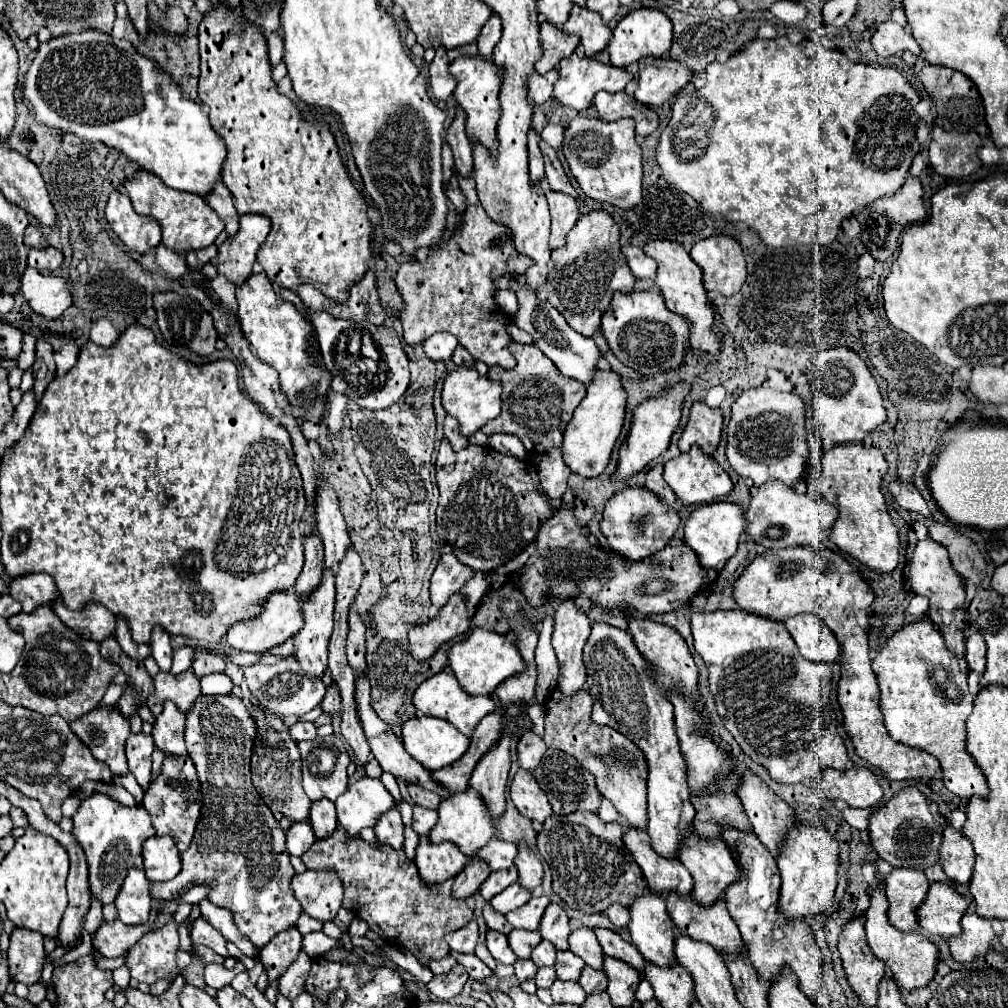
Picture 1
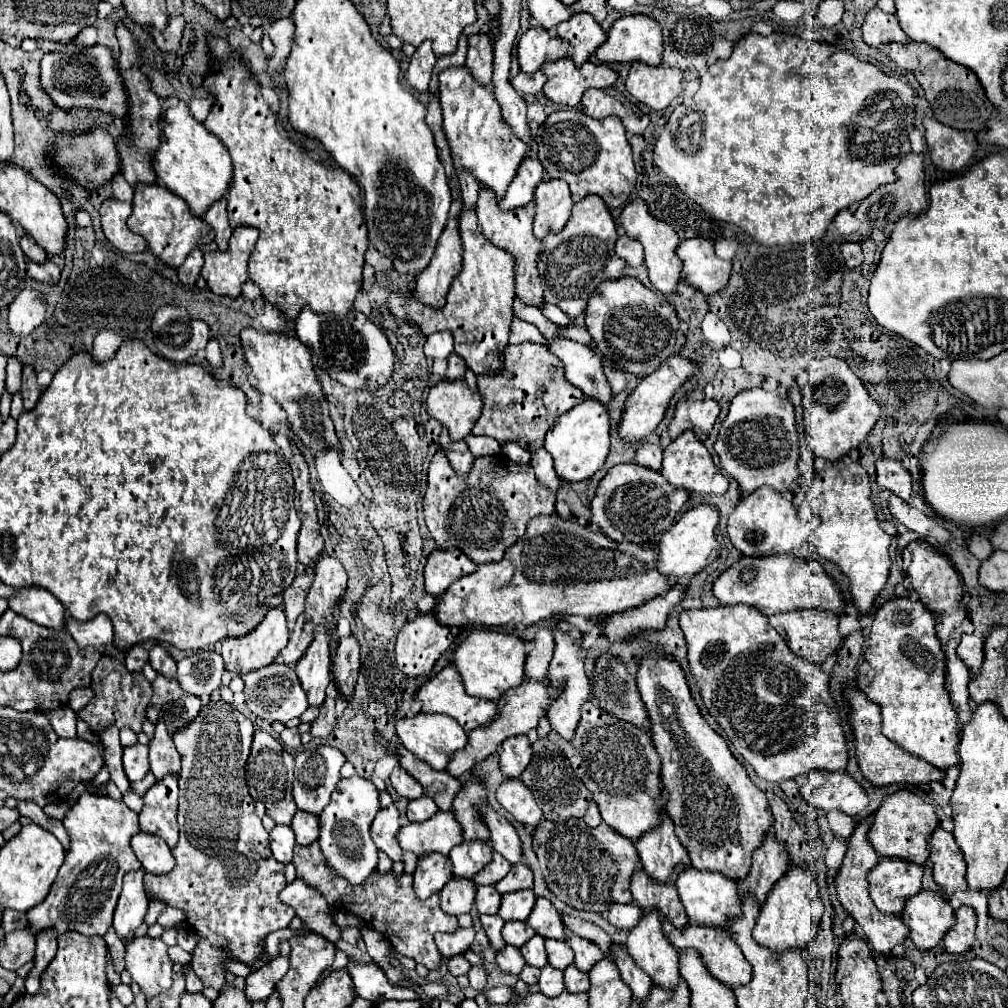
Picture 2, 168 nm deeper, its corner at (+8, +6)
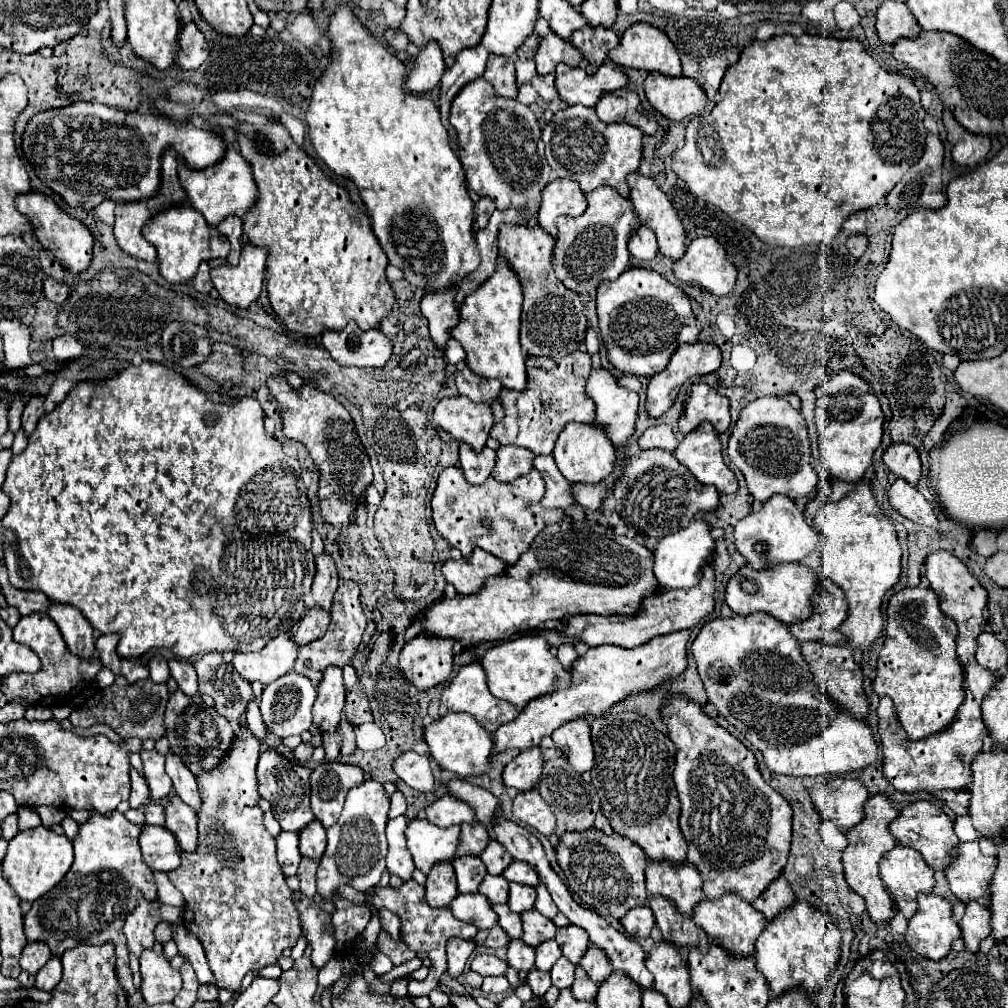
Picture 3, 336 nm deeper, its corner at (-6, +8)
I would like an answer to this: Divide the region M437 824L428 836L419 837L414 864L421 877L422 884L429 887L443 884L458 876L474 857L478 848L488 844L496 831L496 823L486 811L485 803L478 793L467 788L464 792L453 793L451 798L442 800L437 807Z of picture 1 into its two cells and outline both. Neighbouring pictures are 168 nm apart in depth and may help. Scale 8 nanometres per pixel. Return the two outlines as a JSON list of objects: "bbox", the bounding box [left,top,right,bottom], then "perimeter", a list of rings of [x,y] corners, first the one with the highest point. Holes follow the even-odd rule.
[{"bbox":[428,787,496,859],"perimeter":[[[469,787],[464,792],[453,793],[451,798],[442,800],[436,810],[438,819],[437,824],[429,831],[428,838],[430,843],[453,844],[458,851],[462,852],[462,855],[471,859],[478,848],[488,844],[489,840],[494,837],[496,823],[491,818],[489,811],[486,811],[485,803],[482,803],[481,796]]]},{"bbox":[414,836,469,887],"perimeter":[[[428,836],[419,837],[418,843],[414,864],[422,884],[429,887],[454,879],[469,861],[453,844],[433,844]]]}]

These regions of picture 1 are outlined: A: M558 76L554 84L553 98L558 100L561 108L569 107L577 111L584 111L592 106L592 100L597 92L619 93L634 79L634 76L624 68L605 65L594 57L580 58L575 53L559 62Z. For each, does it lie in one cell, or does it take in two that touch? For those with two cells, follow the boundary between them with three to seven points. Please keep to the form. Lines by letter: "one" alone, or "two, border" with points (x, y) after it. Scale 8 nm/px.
A: one

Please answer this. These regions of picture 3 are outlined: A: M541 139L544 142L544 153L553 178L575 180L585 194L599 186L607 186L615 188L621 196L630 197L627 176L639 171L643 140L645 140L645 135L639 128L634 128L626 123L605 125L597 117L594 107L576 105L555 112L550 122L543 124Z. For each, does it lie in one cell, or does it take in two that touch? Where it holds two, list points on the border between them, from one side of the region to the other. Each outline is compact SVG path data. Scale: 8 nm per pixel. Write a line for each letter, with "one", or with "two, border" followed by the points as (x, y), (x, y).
A: one

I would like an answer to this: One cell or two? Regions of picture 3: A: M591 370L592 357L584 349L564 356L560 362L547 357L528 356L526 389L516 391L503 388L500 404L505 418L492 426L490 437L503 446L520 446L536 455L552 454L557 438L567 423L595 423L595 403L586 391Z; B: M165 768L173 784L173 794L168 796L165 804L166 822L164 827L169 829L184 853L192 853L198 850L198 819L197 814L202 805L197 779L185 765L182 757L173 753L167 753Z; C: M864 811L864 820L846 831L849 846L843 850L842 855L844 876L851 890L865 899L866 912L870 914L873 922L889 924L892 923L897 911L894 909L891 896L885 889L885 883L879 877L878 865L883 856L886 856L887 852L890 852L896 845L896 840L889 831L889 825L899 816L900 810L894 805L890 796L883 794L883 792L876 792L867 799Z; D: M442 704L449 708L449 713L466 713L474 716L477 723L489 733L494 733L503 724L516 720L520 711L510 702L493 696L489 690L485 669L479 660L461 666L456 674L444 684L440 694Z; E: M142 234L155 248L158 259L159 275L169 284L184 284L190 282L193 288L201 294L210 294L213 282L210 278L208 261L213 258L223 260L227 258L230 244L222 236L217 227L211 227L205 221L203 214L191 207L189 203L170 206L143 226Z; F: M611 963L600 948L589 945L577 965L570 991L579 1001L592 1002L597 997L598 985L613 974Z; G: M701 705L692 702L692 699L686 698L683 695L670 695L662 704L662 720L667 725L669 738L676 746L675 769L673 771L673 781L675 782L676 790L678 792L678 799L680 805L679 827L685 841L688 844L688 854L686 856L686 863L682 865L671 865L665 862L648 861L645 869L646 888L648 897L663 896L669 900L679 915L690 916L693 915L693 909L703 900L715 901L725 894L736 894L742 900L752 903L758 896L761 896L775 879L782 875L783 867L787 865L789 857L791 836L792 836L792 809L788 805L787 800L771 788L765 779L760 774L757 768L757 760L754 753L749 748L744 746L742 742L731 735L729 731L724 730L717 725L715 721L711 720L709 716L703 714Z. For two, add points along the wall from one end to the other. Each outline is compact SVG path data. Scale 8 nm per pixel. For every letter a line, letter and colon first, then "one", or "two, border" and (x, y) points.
A: one
B: two, border (173, 794), (178, 795), (197, 813)
C: one
D: one
E: two, border (207, 262), (203, 261), (198, 266), (196, 273), (188, 281)
F: two, border (577, 965), (588, 975), (597, 985)
G: two, border (686, 863), (690, 863), (698, 871), (702, 879), (701, 888), (703, 895), (706, 898)

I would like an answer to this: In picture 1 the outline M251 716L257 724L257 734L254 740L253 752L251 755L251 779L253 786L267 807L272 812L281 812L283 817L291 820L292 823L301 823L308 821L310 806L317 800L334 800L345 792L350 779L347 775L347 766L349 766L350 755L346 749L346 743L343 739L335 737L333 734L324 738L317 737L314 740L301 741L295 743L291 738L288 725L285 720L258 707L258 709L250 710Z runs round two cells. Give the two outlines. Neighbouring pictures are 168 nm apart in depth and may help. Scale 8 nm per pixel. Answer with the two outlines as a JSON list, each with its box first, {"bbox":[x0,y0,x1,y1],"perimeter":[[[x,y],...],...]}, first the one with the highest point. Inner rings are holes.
[{"bbox":[250,707,312,823],"perimeter":[[[260,707],[250,710],[250,714],[257,724],[250,766],[253,786],[272,812],[281,812],[292,823],[308,821],[312,802],[302,788],[300,753],[289,734],[287,722]]]},{"bbox":[297,734,350,803],"perimeter":[[[333,734],[324,738],[317,737],[314,740],[297,743],[301,759],[302,788],[312,803],[323,798],[334,802],[347,789],[350,782],[347,775],[350,755],[346,745],[343,739],[339,739]]]}]

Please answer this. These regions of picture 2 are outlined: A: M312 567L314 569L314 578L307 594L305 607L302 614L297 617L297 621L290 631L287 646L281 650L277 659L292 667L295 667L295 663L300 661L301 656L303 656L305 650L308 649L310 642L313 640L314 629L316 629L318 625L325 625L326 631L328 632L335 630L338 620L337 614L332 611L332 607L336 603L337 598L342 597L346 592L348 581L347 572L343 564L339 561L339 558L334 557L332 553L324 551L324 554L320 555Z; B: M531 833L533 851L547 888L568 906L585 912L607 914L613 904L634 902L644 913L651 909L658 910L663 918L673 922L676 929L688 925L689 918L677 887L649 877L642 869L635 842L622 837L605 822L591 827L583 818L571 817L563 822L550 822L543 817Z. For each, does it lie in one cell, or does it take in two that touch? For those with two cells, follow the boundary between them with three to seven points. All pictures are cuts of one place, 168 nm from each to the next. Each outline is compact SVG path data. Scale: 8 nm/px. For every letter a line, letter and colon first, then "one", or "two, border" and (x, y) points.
A: one
B: two, border (641, 867), (630, 878), (629, 889), (633, 901)

